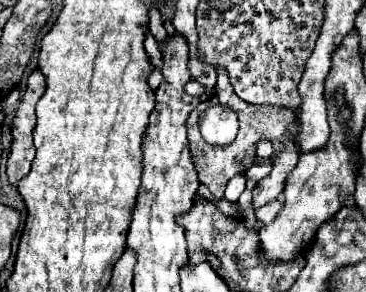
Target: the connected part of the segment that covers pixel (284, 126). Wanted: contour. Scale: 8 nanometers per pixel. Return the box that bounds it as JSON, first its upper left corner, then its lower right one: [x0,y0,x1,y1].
[186,68,296,198]

